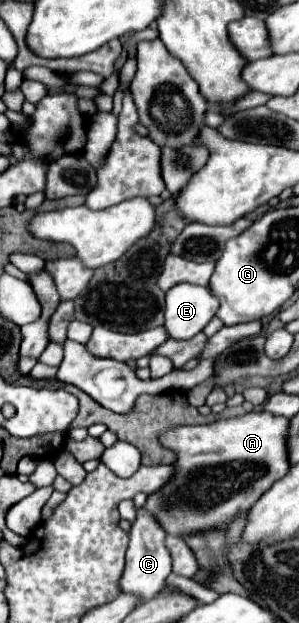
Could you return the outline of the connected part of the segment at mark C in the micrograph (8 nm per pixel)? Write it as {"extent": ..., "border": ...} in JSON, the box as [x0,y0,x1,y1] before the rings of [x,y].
{"extent":[120,509,172,601],"border":[[[138,509],[138,517],[130,529],[130,545],[126,551],[126,569],[124,569],[124,575],[120,581],[122,591],[140,595],[142,601],[146,601],[146,599],[152,599],[154,595],[158,595],[162,591],[162,587],[166,587],[166,577],[172,571],[172,559],[170,559],[170,553],[168,553],[164,541],[166,541],[166,531],[158,523],[158,519],[150,511]]]}

